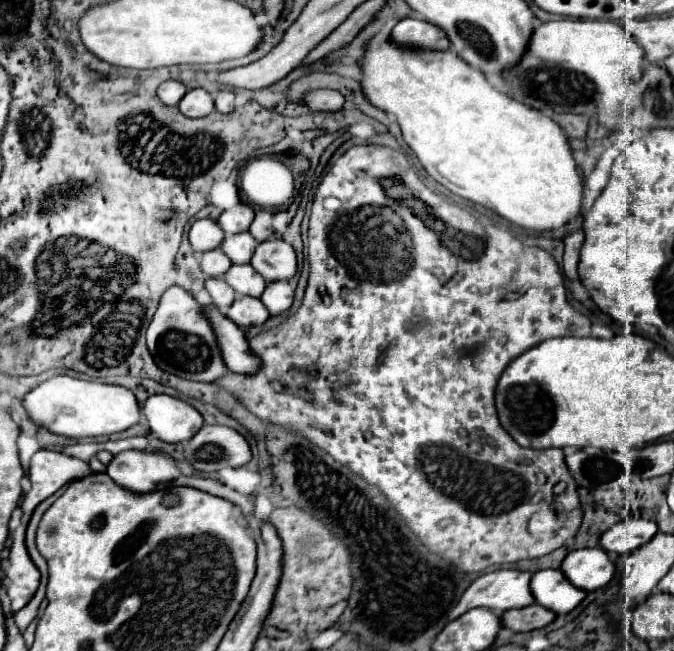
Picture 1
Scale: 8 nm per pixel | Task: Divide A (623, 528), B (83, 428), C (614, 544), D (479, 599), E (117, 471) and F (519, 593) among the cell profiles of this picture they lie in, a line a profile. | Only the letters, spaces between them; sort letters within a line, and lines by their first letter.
A C
B
D F
E

